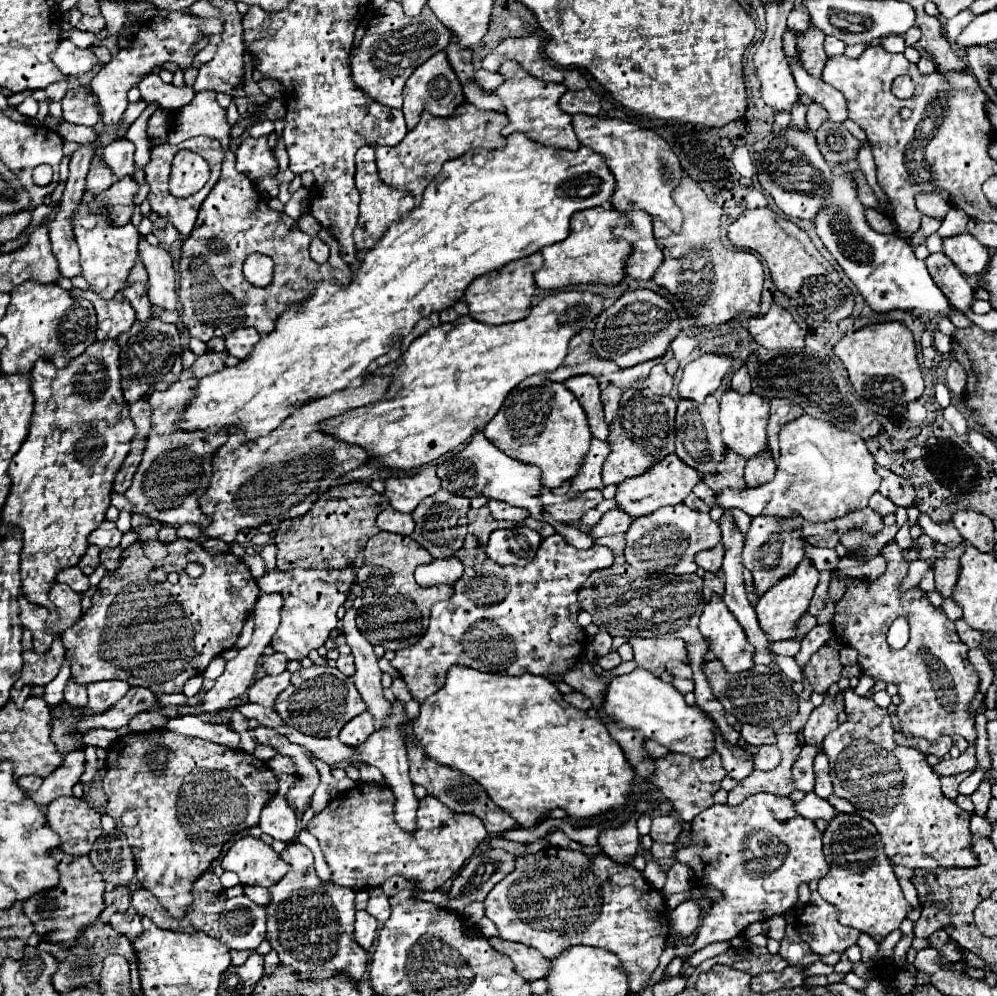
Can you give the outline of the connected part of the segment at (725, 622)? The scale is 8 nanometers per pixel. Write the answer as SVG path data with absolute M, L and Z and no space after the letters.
M713 593L705 603L699 617L699 631L729 673L741 673L753 667L755 649L747 641L743 627L725 607L721 595Z

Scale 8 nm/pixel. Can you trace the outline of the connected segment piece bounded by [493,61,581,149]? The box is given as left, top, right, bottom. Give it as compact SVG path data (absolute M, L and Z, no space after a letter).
M505 61L499 67L499 75L505 81L493 93L503 101L505 115L509 117L509 123L501 131L503 137L519 131L519 133L527 135L529 139L533 139L537 143L543 143L543 145L549 145L549 147L577 149L581 145L579 139L577 139L577 135L573 133L571 115L569 113L563 113L557 107L559 97L567 91L565 85L561 85L561 83L545 83L541 79L535 79L533 75L529 75L527 71L523 71L521 65L515 63L515 61Z

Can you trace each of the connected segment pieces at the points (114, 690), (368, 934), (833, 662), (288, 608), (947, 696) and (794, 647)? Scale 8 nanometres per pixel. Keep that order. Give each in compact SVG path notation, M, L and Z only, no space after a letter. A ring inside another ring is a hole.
M113 679L113 681L97 681L97 683L89 683L87 691L89 691L89 709L91 711L107 711L113 703L117 703L117 699L121 695L125 695L125 691L129 689L129 683Z
M357 911L357 919L355 919L355 939L363 949L369 949L372 946L375 935L379 929L379 921L369 915L367 911Z
M823 645L817 653L811 655L809 663L803 667L803 675L815 693L825 693L831 683L839 681L841 669L843 665L839 661L839 651Z
M327 567L315 569L293 569L293 571L267 571L261 579L257 579L261 593L281 591L285 595L285 603L281 609L281 625L275 631L271 645L275 651L283 653L287 659L301 661L309 655L311 649L319 649L329 633L337 625L337 609L345 603L351 585L355 583L355 573L351 567L345 571L329 571Z
M895 539L889 541L887 545L883 545L879 555L885 557L887 569L885 569L885 573L881 577L877 577L873 581L857 579L857 577L847 577L839 569L835 571L835 575L845 581L847 591L835 603L833 629L835 629L837 637L845 645L851 645L853 649L857 649L857 653L859 653L859 667L861 667L861 671L865 675L873 677L875 681L883 681L887 685L895 685L899 689L901 703L897 705L897 719L899 719L901 733L905 737L921 737L921 739L927 739L927 741L935 741L941 735L961 735L969 743L975 743L975 739L977 739L975 721L973 721L973 717L969 715L967 709L969 709L969 699L973 699L973 695L979 691L977 689L979 679L977 679L977 671L973 669L973 665L967 659L967 651L969 649L957 637L953 621L949 621L947 615L939 607L931 605L931 601L927 599L925 591L921 591L919 587L913 587L913 589L907 589L907 591L901 589L901 583L903 583L903 579L907 575L907 567L909 567L909 561L905 559L905 553L907 551L901 549L895 543ZM897 617L905 617L907 623L909 623L909 629L911 629L909 643L903 649L899 649L899 651L891 649L887 645L887 641L885 641L887 629L891 627L891 623Z
M791 639L791 641L775 641L775 643L771 643L771 653L793 657L799 651L799 643L801 641L795 641L795 639Z

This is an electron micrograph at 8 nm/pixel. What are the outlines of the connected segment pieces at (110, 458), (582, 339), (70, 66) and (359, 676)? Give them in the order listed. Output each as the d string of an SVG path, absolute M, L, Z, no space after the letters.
M101 339L87 347L67 367L57 369L51 361L39 359L31 369L31 391L35 397L35 411L25 443L15 453L9 465L9 477L13 481L11 493L3 507L1 527L19 527L23 531L21 551L21 583L23 593L31 603L51 607L47 599L49 587L55 583L57 571L73 567L85 555L87 537L105 519L105 511L111 505L113 479L121 469L131 441L137 433L133 419L129 419L127 401L121 391L119 371L121 347L113 339Z
M591 329L581 331L581 335L577 335L577 339L573 339L573 343L569 343L569 355L565 357L565 363L561 367L557 367L557 371L551 371L545 377L553 379L553 381L565 381L569 377L587 373L597 379L607 379L615 387L629 387L631 383L647 377L647 373L651 369L649 365L639 363L639 365L623 369L609 359L601 359L593 351L591 339L593 339Z
M62 40L57 47L57 51L51 55L53 63L65 75L83 75L85 71L89 71L97 63L97 57L89 49L68 49L68 41Z
M349 607L343 621L343 635L345 643L351 647L351 655L355 657L355 687L361 693L363 701L367 703L367 711L375 717L377 727L383 723L385 715L389 713L389 701L383 697L381 687L381 669L377 667L377 657L373 653L373 645L361 635L355 625L355 607Z

